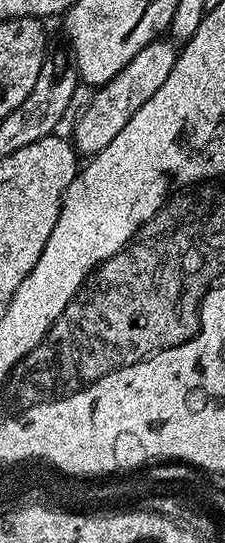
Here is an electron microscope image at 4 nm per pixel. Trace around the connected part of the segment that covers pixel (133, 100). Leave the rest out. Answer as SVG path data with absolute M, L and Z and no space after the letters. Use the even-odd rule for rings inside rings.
M165 38L155 39L147 46L143 46L143 50L139 50L139 54L135 54L135 58L131 58L131 62L127 62L127 66L123 66L123 70L119 70L119 74L115 74L115 78L111 78L111 82L100 85L94 91L97 93L90 98L89 105L82 110L81 117L78 118L77 125L73 128L73 136L71 135L71 143L82 157L92 158L99 150L103 150L103 146L115 142L115 134L119 134L119 130L123 130L123 126L127 126L127 122L131 122L131 118L135 118L135 110L139 110L143 106L143 102L147 102L147 98L151 98L151 94L155 94L155 90L159 90L159 86L163 86L167 74L171 74L171 66L175 66L178 51L176 43Z

